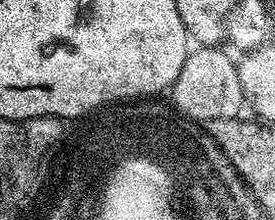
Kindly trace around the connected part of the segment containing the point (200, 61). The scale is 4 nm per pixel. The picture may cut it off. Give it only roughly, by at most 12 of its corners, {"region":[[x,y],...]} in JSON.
{"region":[[222,48],[191,49],[172,97],[198,124],[239,117],[244,93]]}

